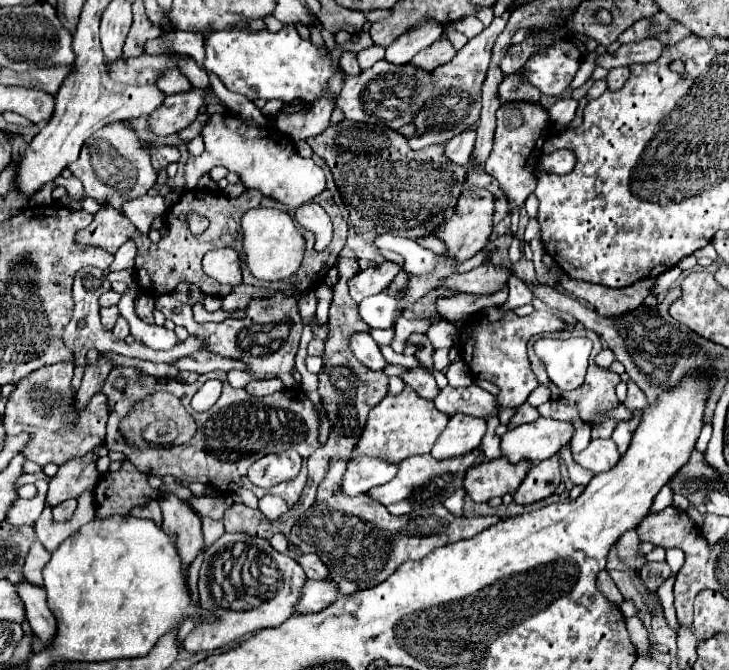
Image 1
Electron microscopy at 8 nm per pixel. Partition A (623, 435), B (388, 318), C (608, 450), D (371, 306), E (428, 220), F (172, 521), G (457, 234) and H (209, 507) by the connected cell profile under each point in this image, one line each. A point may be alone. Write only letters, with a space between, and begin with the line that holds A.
A
B D
C
E
F
G
H

